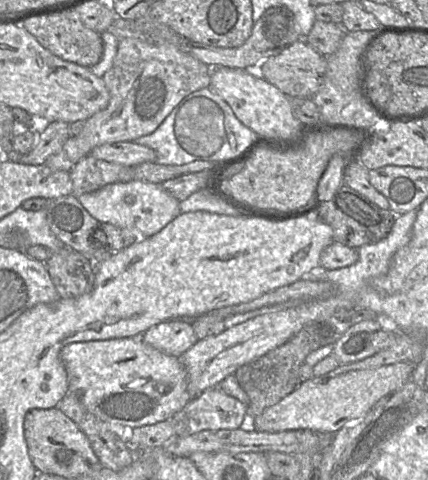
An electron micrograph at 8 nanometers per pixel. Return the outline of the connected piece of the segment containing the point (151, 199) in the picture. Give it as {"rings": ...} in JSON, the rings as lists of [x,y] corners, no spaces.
{"rings":[[[141,180],[108,184],[93,192],[76,196],[81,205],[98,222],[111,223],[136,232],[140,238],[150,237],[180,214],[180,201],[161,184]]]}

